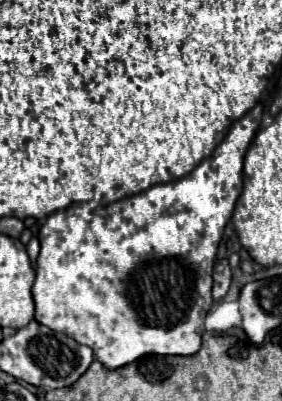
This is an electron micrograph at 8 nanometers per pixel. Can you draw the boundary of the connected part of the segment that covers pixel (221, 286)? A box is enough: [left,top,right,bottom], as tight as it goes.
[212,261,230,301]

